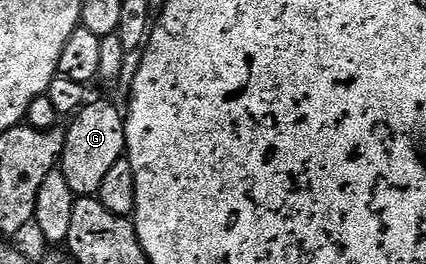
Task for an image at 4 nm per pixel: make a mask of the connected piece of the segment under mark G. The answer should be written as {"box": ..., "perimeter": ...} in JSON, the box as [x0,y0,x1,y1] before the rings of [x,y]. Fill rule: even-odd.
{"box":[61,101,127,196],"perimeter":[[[88,101],[80,111],[75,112],[70,123],[71,128],[66,128],[63,141],[61,160],[63,176],[65,181],[69,181],[69,189],[73,189],[75,196],[98,196],[105,173],[119,159],[124,158],[127,149],[127,138],[125,137],[127,125],[124,112],[120,108],[118,111],[111,103]]]}

